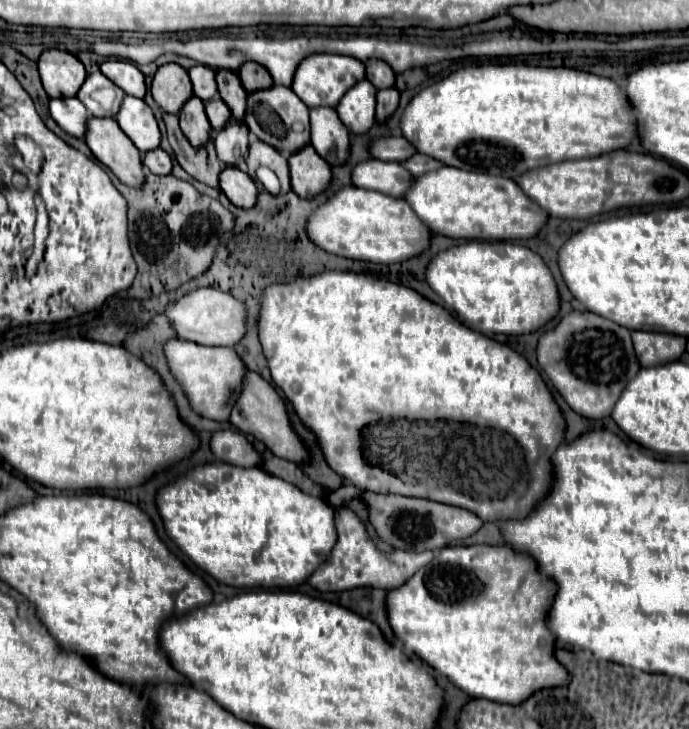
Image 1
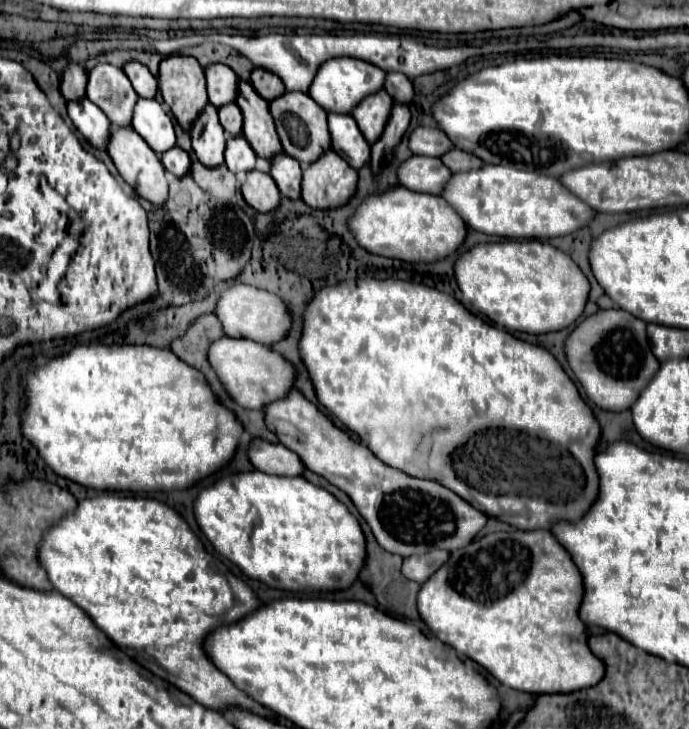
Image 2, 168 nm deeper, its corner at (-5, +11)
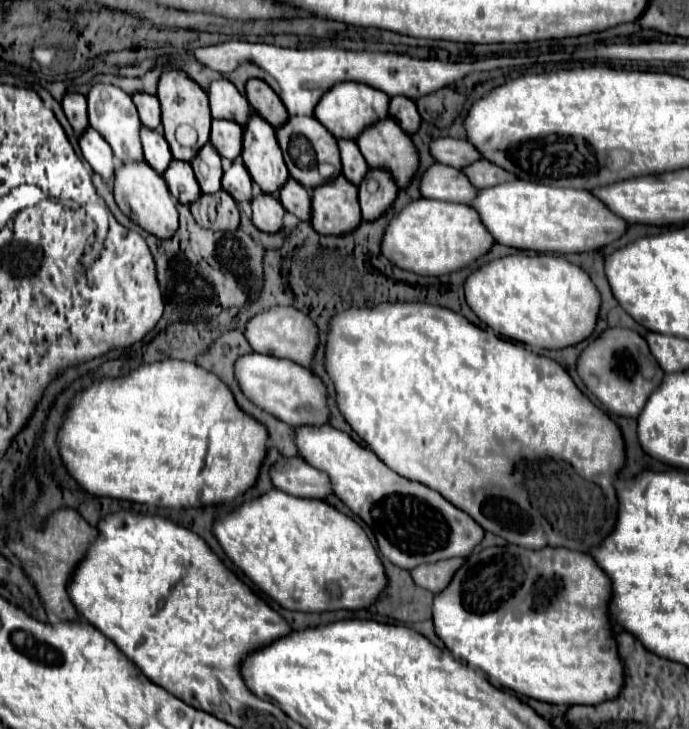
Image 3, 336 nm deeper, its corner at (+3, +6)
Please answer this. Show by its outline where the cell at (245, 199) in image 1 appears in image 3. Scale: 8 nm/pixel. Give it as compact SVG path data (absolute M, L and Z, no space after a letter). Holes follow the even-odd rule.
M257 192L251 198L251 220L263 232L277 232L283 226L283 212L285 208L273 194Z

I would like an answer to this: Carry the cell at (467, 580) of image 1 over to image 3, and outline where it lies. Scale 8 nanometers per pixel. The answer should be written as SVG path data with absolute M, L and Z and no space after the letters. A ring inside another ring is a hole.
M507 544L507 546L489 546L489 548L483 548L481 552L473 552L469 558L465 558L465 564L453 574L449 586L445 590L441 590L439 594L435 594L433 604L431 604L431 614L433 614L435 634L445 644L447 652L471 666L477 666L495 684L509 688L517 694L529 696L529 698L549 702L549 704L561 704L561 706L599 704L599 702L615 698L615 694L619 694L619 690L623 686L623 664L617 656L617 644L615 644L615 640L611 640L611 624L607 618L609 596L611 596L609 578L603 574L603 570L599 570L599 566L587 554L573 552L567 548L551 548L551 546L541 548L541 550L529 550L523 546Z

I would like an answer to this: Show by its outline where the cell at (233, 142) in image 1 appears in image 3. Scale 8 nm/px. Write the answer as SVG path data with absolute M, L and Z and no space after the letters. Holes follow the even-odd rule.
M235 158L223 172L223 190L227 190L237 202L249 202L253 194L253 180L241 158Z

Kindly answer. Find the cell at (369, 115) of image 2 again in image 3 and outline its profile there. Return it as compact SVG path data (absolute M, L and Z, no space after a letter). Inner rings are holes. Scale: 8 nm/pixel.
M391 116L367 126L355 142L369 166L391 166L399 186L409 184L419 164L417 152L411 138Z

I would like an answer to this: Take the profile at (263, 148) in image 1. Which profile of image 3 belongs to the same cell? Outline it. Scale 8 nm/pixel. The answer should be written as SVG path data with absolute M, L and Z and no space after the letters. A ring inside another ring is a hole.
M287 178L287 182L281 186L279 202L287 212L295 214L299 220L309 220L311 196L295 178Z

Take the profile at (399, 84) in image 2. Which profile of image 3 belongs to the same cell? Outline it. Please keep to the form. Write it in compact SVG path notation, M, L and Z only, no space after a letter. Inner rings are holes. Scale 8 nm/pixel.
M391 96L389 114L391 114L391 118L395 118L395 122L399 122L399 126L405 132L409 132L409 134L417 132L421 116L419 116L417 106L415 106L413 100L409 100L405 96Z

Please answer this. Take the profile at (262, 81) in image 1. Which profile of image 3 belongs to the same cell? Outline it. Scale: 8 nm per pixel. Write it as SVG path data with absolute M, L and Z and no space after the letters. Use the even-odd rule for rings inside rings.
M251 78L247 82L247 100L249 100L251 108L261 118L271 122L271 126L275 126L275 128L279 128L289 116L283 102L279 100L279 96L263 80Z

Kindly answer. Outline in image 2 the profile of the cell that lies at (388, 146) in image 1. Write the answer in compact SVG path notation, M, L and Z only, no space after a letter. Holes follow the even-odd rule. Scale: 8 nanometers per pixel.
M417 127L409 137L409 147L415 155L429 155L429 157L441 157L451 147L451 139L437 127Z

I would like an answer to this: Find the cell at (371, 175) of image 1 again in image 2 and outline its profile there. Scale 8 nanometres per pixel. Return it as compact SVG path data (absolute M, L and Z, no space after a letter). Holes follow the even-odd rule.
M411 157L399 169L401 185L421 193L441 195L443 185L451 179L451 171L445 169L443 161L437 157Z

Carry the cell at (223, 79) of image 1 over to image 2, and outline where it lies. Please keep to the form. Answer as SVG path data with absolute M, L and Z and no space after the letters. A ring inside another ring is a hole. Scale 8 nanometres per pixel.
M241 81L237 105L243 111L243 137L247 137L251 149L255 149L261 159L271 163L271 157L283 153L283 147L279 145L279 135L271 121L267 101L259 97L249 83Z

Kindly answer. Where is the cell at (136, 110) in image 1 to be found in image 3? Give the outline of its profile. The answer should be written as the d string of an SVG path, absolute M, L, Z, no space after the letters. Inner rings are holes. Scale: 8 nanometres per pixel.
M141 126L141 144L145 152L145 160L151 164L151 168L159 174L163 174L165 166L171 162L171 150L161 130L153 130L147 126Z

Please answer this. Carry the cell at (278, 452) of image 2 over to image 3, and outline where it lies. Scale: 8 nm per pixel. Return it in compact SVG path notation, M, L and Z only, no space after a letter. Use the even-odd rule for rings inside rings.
M281 458L269 470L271 482L275 488L307 498L325 498L331 494L331 486L327 484L327 476L301 458Z

